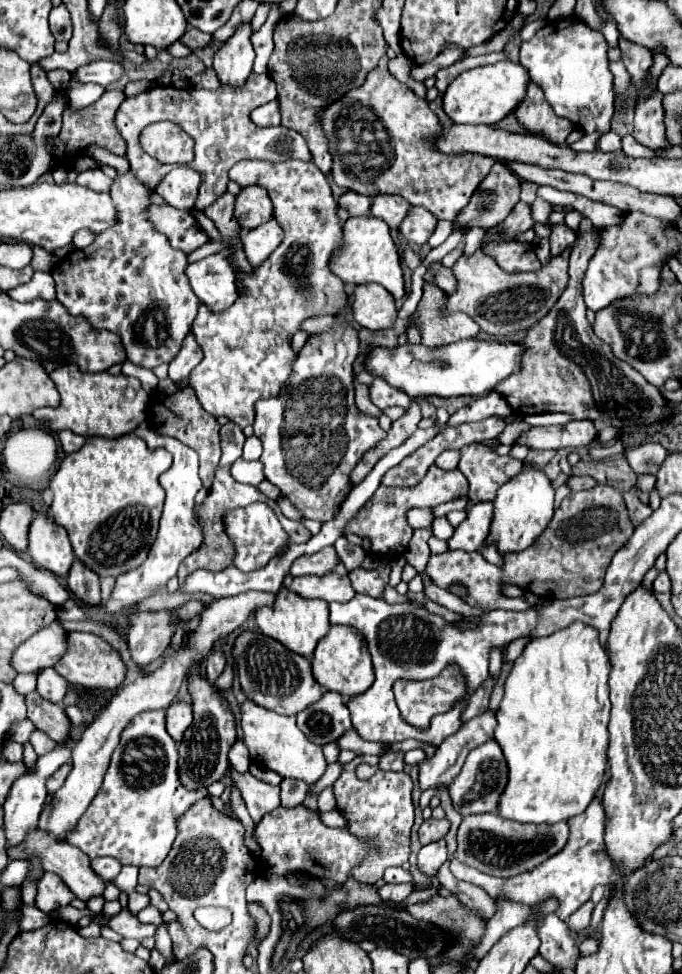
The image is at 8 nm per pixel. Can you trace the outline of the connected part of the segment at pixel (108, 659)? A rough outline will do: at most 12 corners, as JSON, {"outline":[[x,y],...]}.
{"outline":[[68,634],[70,684],[120,690],[126,664],[100,636]]}

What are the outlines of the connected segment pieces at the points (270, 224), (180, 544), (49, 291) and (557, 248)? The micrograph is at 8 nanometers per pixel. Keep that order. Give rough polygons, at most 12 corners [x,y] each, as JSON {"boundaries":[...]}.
{"boundaries":[[[274,218],[242,234],[252,266],[280,246],[282,228]],[[150,422],[134,434],[174,456],[146,562],[116,578],[108,614],[152,596],[202,544],[198,454]],[[34,272],[32,280],[6,290],[18,302],[54,300],[50,272]],[[552,224],[552,256],[576,240],[576,232],[566,224]]]}

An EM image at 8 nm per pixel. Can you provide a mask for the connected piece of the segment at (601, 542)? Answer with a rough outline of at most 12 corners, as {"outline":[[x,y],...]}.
{"outline":[[612,486],[572,492],[502,566],[430,555],[440,588],[504,608],[504,584],[548,600],[594,594],[634,528]]}

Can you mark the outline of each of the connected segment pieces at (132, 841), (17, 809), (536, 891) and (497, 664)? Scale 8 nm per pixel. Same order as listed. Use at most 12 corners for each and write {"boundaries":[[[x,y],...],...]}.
{"boundaries":[[[164,710],[122,730],[68,842],[160,866],[206,788],[180,784]],[[76,736],[14,782],[4,802],[8,848],[36,828],[46,782],[70,760]],[[602,792],[568,820],[564,850],[514,878],[450,860],[458,880],[494,900],[560,902],[566,920],[606,886]],[[493,648],[489,657],[489,674],[499,677],[502,653]]]}

